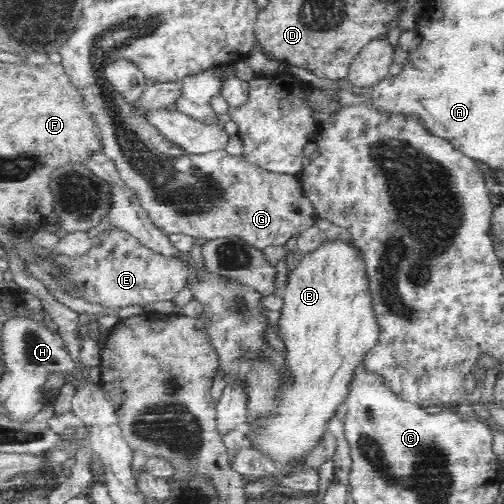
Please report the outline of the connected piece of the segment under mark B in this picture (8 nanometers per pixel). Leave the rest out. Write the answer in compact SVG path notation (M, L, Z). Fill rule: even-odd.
M326 238L316 250L305 253L298 268L288 275L284 289L278 335L285 343L293 380L289 381L288 387L282 388L280 406L284 404L288 408L280 408L282 414L278 418L268 418L270 424L262 420L263 430L267 430L268 434L262 433L262 440L259 437L255 441L256 450L263 450L262 455L278 461L282 466L291 465L296 459L306 456L318 444L318 438L326 434L328 420L334 416L338 406L344 403L356 368L362 366L368 352L377 346L381 334L379 318L375 313L375 296L370 293L366 259L356 243L342 238Z

